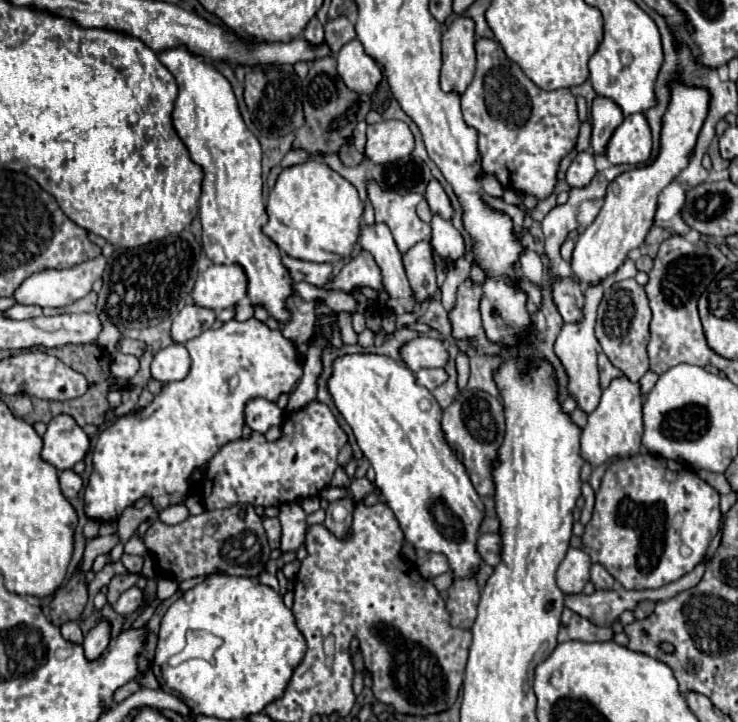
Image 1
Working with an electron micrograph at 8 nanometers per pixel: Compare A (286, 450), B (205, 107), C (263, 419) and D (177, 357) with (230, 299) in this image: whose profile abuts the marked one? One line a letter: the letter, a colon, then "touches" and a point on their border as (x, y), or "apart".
A: apart
B: touches (240, 266)
C: apart
D: apart

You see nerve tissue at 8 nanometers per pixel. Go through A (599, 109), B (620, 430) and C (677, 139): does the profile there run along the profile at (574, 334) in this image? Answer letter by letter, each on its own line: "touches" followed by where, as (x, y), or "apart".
A: apart
B: touches (598, 403)
C: touches (594, 283)

